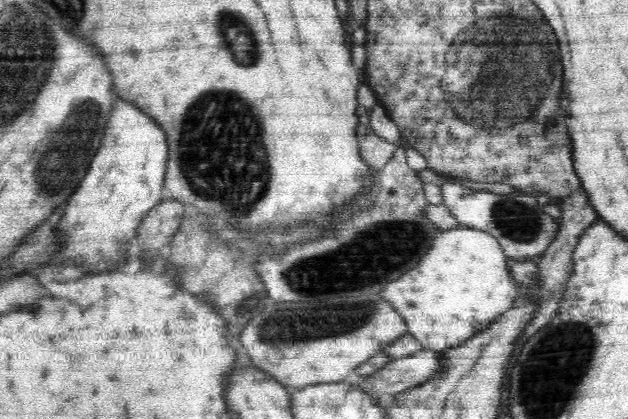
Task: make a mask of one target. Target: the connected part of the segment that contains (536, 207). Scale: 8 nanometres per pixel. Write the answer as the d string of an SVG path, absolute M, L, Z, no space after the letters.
M455 181L443 184L441 193L443 203L456 217L461 227L486 231L500 243L508 259L514 259L514 261L539 260L559 231L558 220L554 220L543 212L542 206L537 203L536 196L520 191L513 191L511 195L499 195L485 190L474 191Z

